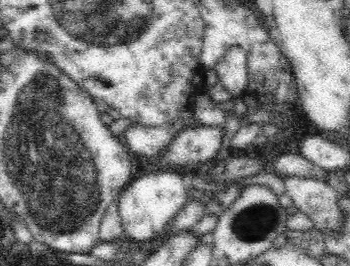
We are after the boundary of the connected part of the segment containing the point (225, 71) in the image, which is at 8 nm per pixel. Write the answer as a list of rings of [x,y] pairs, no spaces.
[[[237,45],[231,46],[214,66],[218,83],[233,97],[241,97],[246,93],[247,82],[249,82],[247,66],[245,51]]]

